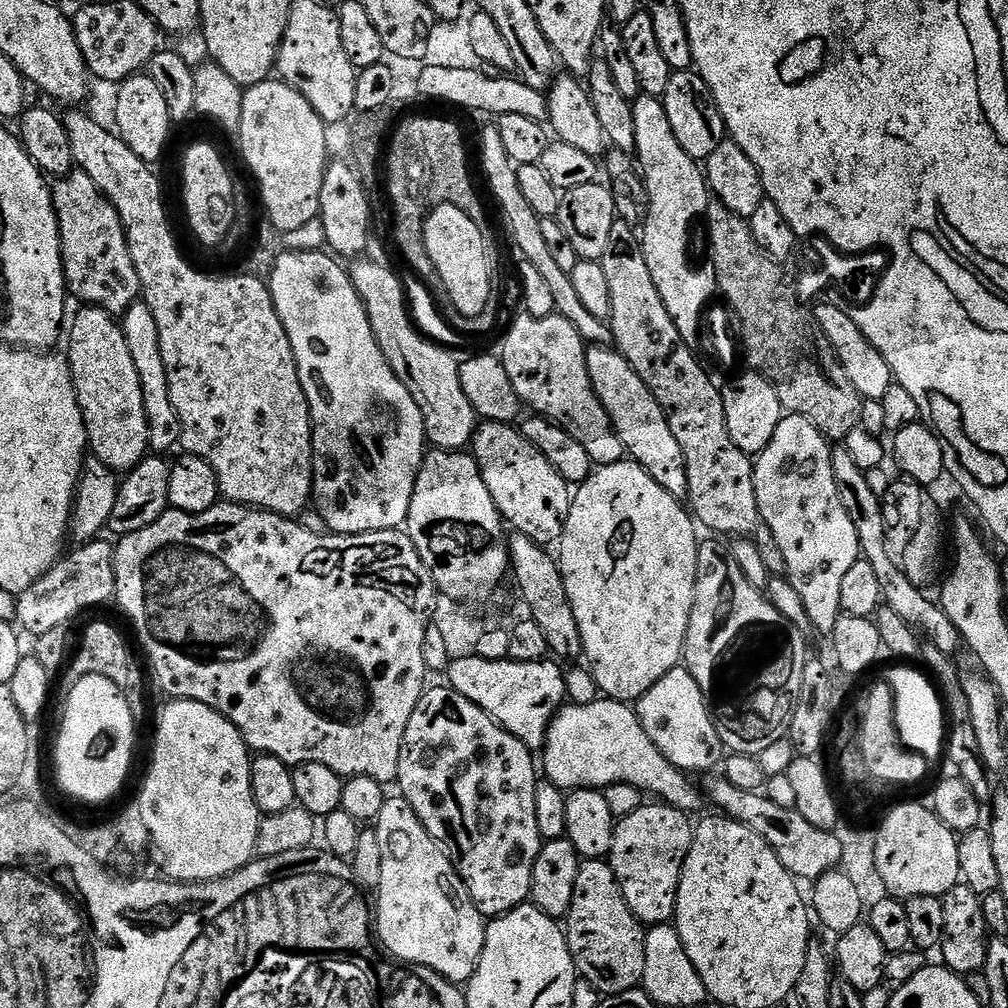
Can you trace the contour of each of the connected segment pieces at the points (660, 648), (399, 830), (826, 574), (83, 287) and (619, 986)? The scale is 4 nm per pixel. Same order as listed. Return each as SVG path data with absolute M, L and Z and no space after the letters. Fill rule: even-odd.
M625 458L616 464L601 464L593 471L590 478L586 478L584 484L579 485L573 491L570 514L566 518L564 533L558 541L558 563L561 570L562 582L566 586L566 594L569 596L570 606L573 607L575 621L578 622L578 631L581 635L583 659L597 682L599 691L607 699L621 702L635 702L658 682L658 678L666 678L670 670L674 670L681 663L684 655L684 643L686 642L686 630L690 626L690 614L694 606L694 594L696 593L696 567L698 566L698 539L696 540L696 528L689 509L679 500L675 500L642 465Z
M399 794L389 795L382 806L382 814L378 814L378 818L374 822L374 831L378 838L378 847L382 850L382 882L378 889L376 904L374 900L374 928L378 933L378 940L387 951L391 953L397 960L404 960L408 964L420 964L422 968L433 968L439 976L445 976L447 980L451 980L457 986L467 985L474 973L476 973L476 964L480 960L480 955L484 949L484 929L486 927L486 918L474 906L474 902L470 898L470 894L466 890L466 886L462 882L462 878L456 873L456 865L448 859L448 853L436 843L435 838L426 830L426 826L422 826L422 822L418 818L418 814L414 814L414 810L410 806L410 802Z
M785 415L783 420L778 422L778 430L774 430L774 438L770 442L770 446L766 446L766 450L762 450L759 456L754 460L754 494L758 498L758 510L760 511L761 521L774 532L774 539L781 547L782 555L786 560L786 579L794 586L794 590L798 590L798 598L802 598L802 606L806 606L806 614L812 622L812 628L815 631L830 634L834 630L834 626L841 616L840 603L842 602L842 581L844 576L850 570L850 566L854 566L854 562L861 559L861 550L858 538L858 531L854 528L854 522L843 506L842 498L839 496L839 488L835 484L834 470L832 469L832 448L830 441L823 433L819 431L807 420L806 417Z
M73 170L59 177L51 185L52 201L58 218L64 282L84 306L101 308L117 318L123 318L126 310L141 299L140 279L130 258L130 246L124 233L118 210L94 186L94 182L82 171Z
M604 858L581 859L574 902L570 902L564 928L579 979L590 982L604 996L641 987L646 970L645 931L645 925L630 910L611 863Z

